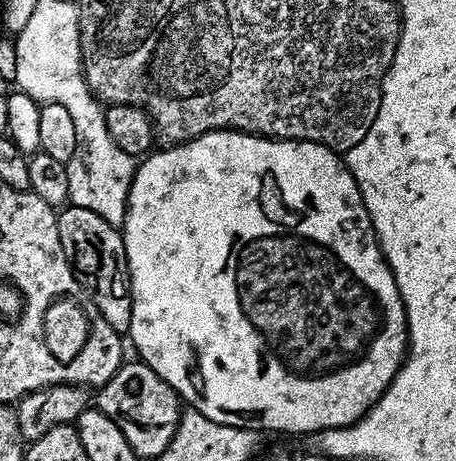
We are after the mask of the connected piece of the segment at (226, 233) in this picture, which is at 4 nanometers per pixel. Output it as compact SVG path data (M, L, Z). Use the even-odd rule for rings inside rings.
M225 130L225 131L222 131L222 132L207 132L207 133L206 133L206 134L202 134L202 135L201 135L201 136L199 136L199 137L198 137L198 138L194 138L194 139L193 139L193 140L187 140L187 141L186 141L186 143L184 143L184 144L174 144L174 145L171 145L171 146L164 146L164 147L161 147L161 149L162 149L162 150L161 150L161 152L159 152L159 150L156 150L156 151L153 151L153 152L152 152L152 153L151 153L151 154L149 154L149 155L147 155L147 156L145 156L145 157L143 157L143 159L141 159L141 160L140 160L140 161L139 161L139 164L138 164L138 167L137 167L137 169L136 169L136 173L135 173L135 174L134 174L134 178L133 178L133 179L132 179L132 185L131 185L131 186L130 186L130 190L129 190L129 191L128 191L128 209L127 209L127 210L126 210L126 214L125 214L125 215L124 215L124 223L123 223L123 225L122 225L122 235L123 235L123 237L124 237L124 245L125 245L125 246L126 246L126 258L127 258L127 259L128 259L128 273L129 273L129 274L130 274L130 278L131 278L131 279L132 279L132 317L131 317L131 318L130 318L130 326L129 326L129 327L128 327L128 330L127 330L127 335L128 335L128 336L129 336L129 337L131 337L131 336L132 336L132 344L133 344L133 346L134 346L134 347L136 347L136 352L137 352L137 354L138 354L138 355L140 355L140 356L137 356L137 357L139 357L139 359L140 359L140 360L141 360L141 361L143 361L143 363L145 363L145 364L149 364L149 366L150 366L150 367L151 367L151 368L152 368L152 369L153 369L153 370L154 370L154 371L156 371L156 372L157 372L157 373L158 373L158 375L159 375L159 376L161 376L161 377L162 377L162 378L166 378L166 382L170 382L170 386L171 386L171 387L172 387L172 388L173 388L173 389L174 389L174 390L175 390L175 392L176 392L176 393L178 393L178 394L179 394L179 395L180 395L180 398L181 398L181 401L183 401L183 403L184 403L184 404L185 404L185 405L188 405L188 406L191 406L191 407L192 407L192 408L193 408L193 409L195 409L195 411L197 411L197 412L200 412L200 413L202 413L202 415L204 415L204 416L205 416L205 417L206 417L206 418L210 418L210 419L211 419L211 420L213 420L213 421L214 421L214 422L218 422L218 423L219 423L219 424L225 424L225 425L226 425L226 426L234 426L234 427L235 427L235 428L251 428L251 429L253 429L253 430L261 430L261 429L260 429L260 428L265 428L265 430L266 430L266 431L268 431L268 432L304 432L304 433L303 433L303 434L315 434L315 433L318 433L318 432L324 432L324 431L326 431L326 430L327 430L327 428L349 428L349 427L350 427L350 426L351 426L351 425L352 425L352 424L357 424L357 423L358 423L358 422L359 422L359 421L360 421L360 419L361 419L361 418L362 418L362 417L364 417L364 415L366 415L366 414L367 414L367 413L368 413L368 412L369 412L369 410L370 410L370 409L372 409L372 407L373 407L373 406L375 406L375 405L376 405L376 403L377 403L377 402L378 402L378 398L379 398L379 397L380 397L380 395L381 395L381 394L383 394L383 393L384 393L384 391L386 391L386 390L387 390L387 389L388 389L388 387L389 387L389 386L390 386L390 382L391 382L391 381L392 381L392 380L393 380L393 379L394 379L394 378L395 378L395 376L396 376L396 372L397 372L397 370L398 370L398 369L399 369L399 368L400 368L400 366L401 366L401 364L403 364L403 362L404 362L404 358L405 358L405 355L406 355L406 353L407 353L407 351L408 351L408 319L407 319L407 318L406 318L406 310L405 310L405 309L404 309L404 303L403 303L403 302L402 302L402 298L401 298L401 297L400 297L400 291L399 291L399 290L398 290L398 286L397 286L397 285L396 285L396 283L395 283L395 282L394 282L394 274L393 274L393 273L392 273L392 271L391 271L391 270L390 270L390 266L389 266L389 265L388 265L388 264L387 264L387 262L385 262L385 260L384 260L384 256L383 256L383 255L382 255L382 253L381 253L381 252L380 252L380 243L378 243L378 242L377 242L377 241L376 241L376 232L375 232L375 230L373 230L373 229L372 229L372 223L371 223L371 222L370 222L370 214L369 214L369 213L368 213L368 211L367 211L367 210L366 210L366 206L365 206L365 205L364 205L364 203L363 203L363 202L362 202L362 194L361 194L361 193L360 193L360 191L359 191L359 190L358 190L358 186L357 186L357 185L356 185L356 183L355 183L355 182L354 182L354 178L353 178L353 177L352 177L352 175L351 175L351 174L350 174L350 170L349 170L349 169L348 169L348 166L347 166L347 163L345 163L345 161L344 161L344 160L343 160L343 159L341 159L341 157L340 157L340 156L339 156L339 155L337 155L337 153L335 153L335 152L331 152L331 150L330 150L330 149L329 149L329 148L327 148L327 147L326 147L326 146L322 146L322 145L321 145L321 144L315 144L315 143L314 143L314 142L306 142L306 141L305 141L305 140L273 140L273 139L271 139L271 138L269 138L269 137L267 137L267 136L254 136L254 135L252 135L252 133L250 133L250 132L237 132L237 131L235 131L235 130ZM196 376L197 376L197 378L198 378L198 379L200 379L200 396L196 396Z

